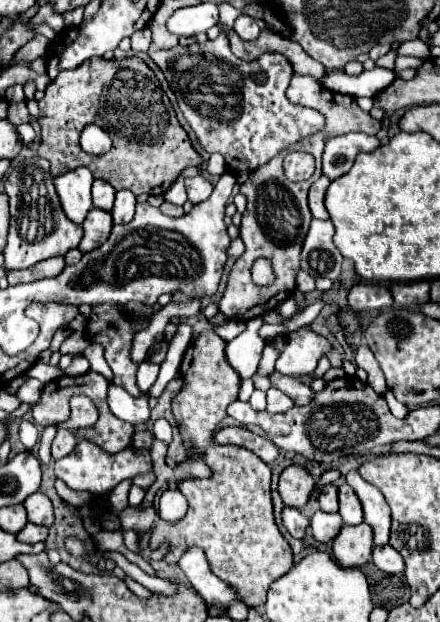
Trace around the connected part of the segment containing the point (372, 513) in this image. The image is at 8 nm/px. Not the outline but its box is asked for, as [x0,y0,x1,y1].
[345,470,391,546]

